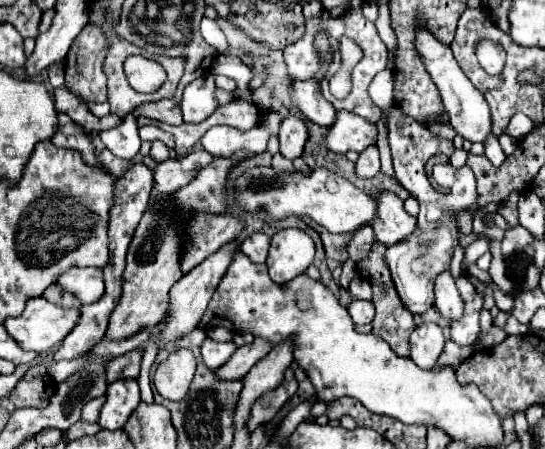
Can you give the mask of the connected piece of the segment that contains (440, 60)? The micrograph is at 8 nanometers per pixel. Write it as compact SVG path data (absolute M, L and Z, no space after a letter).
M422 20L416 22L416 50L418 50L418 54L420 54L420 58L422 58L424 66L426 66L426 72L430 74L430 78L434 80L434 84L436 84L436 88L440 92L440 98L442 98L442 104L444 104L444 110L448 114L448 120L450 120L452 128L462 138L468 138L470 142L484 142L486 136L492 132L490 108L488 108L484 96L472 86L472 82L460 70L458 62L452 56L450 46L436 40Z

